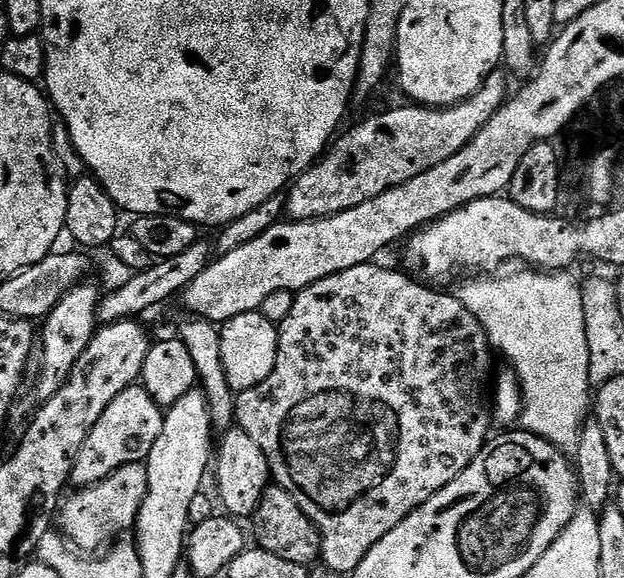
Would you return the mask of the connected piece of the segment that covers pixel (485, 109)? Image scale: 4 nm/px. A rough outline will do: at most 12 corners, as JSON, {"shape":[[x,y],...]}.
{"shape":[[510,96],[469,101],[408,103],[345,128],[286,193],[333,217],[458,155]]}

